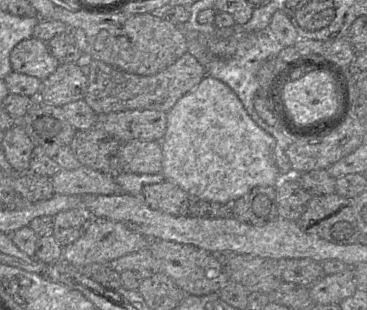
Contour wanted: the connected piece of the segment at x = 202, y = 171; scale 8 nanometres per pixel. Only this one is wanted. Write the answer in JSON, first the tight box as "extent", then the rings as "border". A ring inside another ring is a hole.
{"extent":[161,75,282,204],"border":[[[206,75],[167,112],[167,129],[161,140],[162,174],[200,200],[232,204],[256,186],[277,186],[282,178],[274,163],[274,138],[249,116],[236,93],[225,83]]]}

